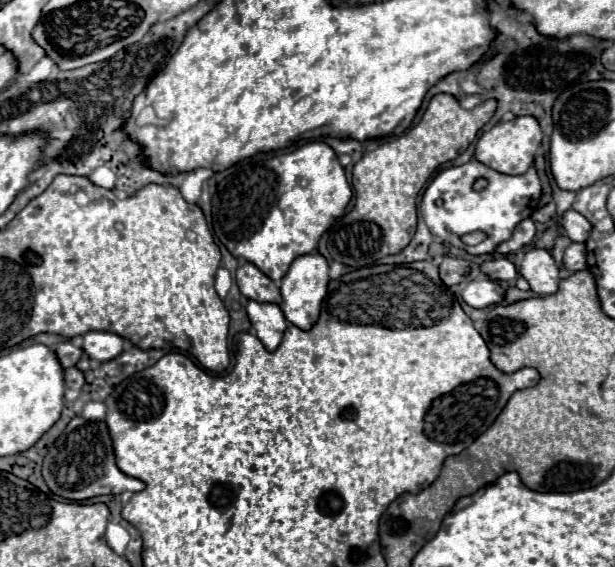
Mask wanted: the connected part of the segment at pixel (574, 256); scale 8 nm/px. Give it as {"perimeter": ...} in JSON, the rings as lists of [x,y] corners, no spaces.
{"perimeter":[[[569,244],[567,250],[565,250],[565,256],[563,256],[563,264],[577,272],[577,270],[587,270],[587,260],[585,260],[585,244]]]}

